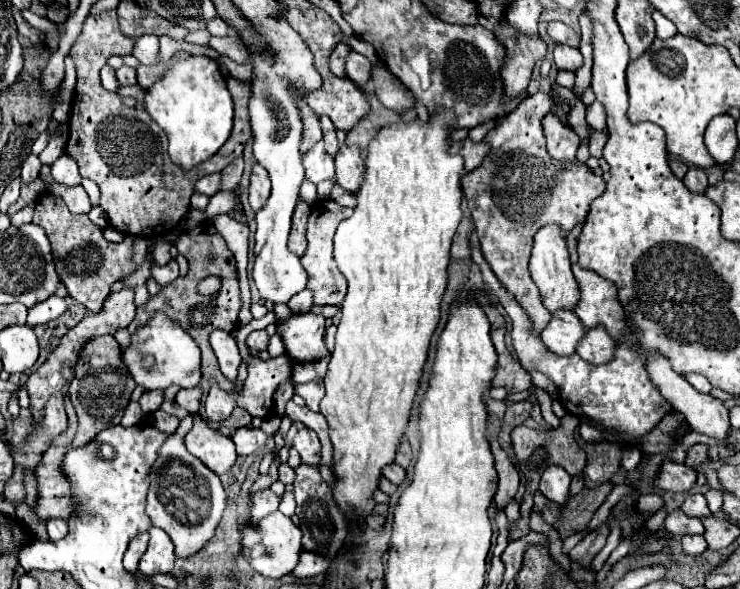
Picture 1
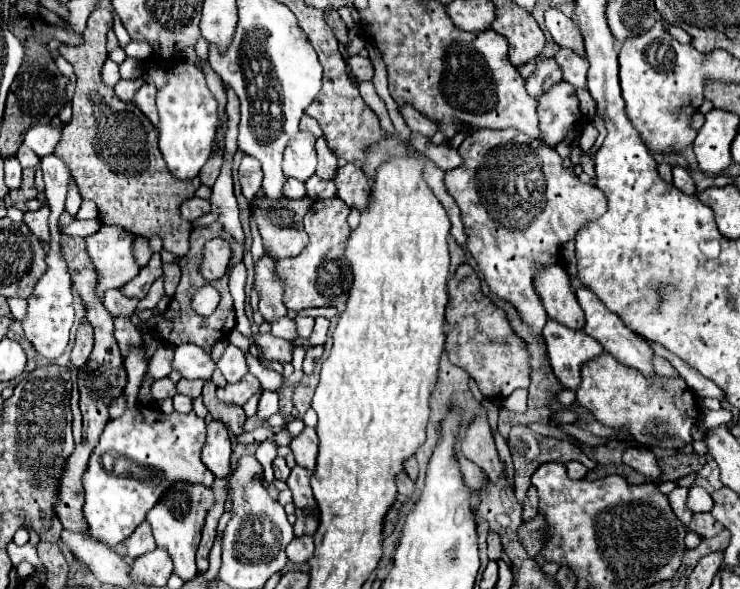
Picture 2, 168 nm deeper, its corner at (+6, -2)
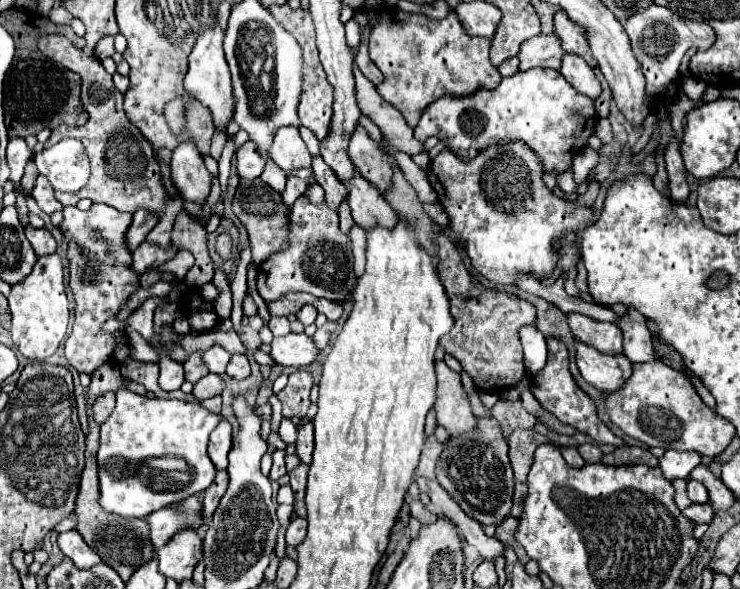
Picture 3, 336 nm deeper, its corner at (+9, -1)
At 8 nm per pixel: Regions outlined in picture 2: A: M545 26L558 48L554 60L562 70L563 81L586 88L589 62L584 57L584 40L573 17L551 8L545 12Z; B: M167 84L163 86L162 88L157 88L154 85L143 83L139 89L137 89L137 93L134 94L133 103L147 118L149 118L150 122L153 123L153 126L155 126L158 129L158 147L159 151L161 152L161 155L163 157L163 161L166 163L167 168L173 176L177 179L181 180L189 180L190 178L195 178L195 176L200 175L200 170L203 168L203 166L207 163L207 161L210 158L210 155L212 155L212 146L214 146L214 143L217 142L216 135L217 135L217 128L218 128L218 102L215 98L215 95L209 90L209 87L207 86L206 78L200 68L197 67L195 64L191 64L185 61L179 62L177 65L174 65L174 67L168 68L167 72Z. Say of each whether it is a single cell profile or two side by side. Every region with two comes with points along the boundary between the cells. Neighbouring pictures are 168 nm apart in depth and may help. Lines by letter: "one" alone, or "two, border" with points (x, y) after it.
A: two, border (558, 47), (570, 48), (583, 56)
B: two, border (157, 90), (155, 93), (155, 106), (158, 118), (157, 127)

